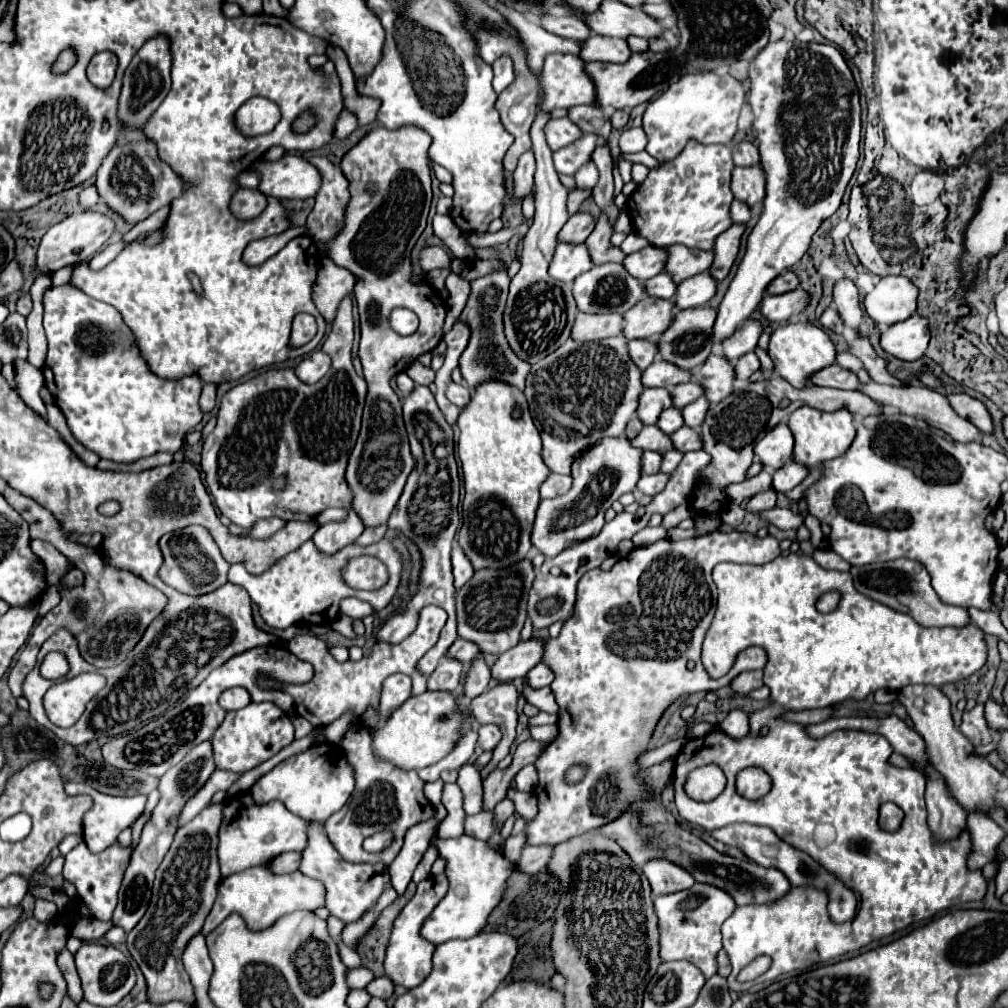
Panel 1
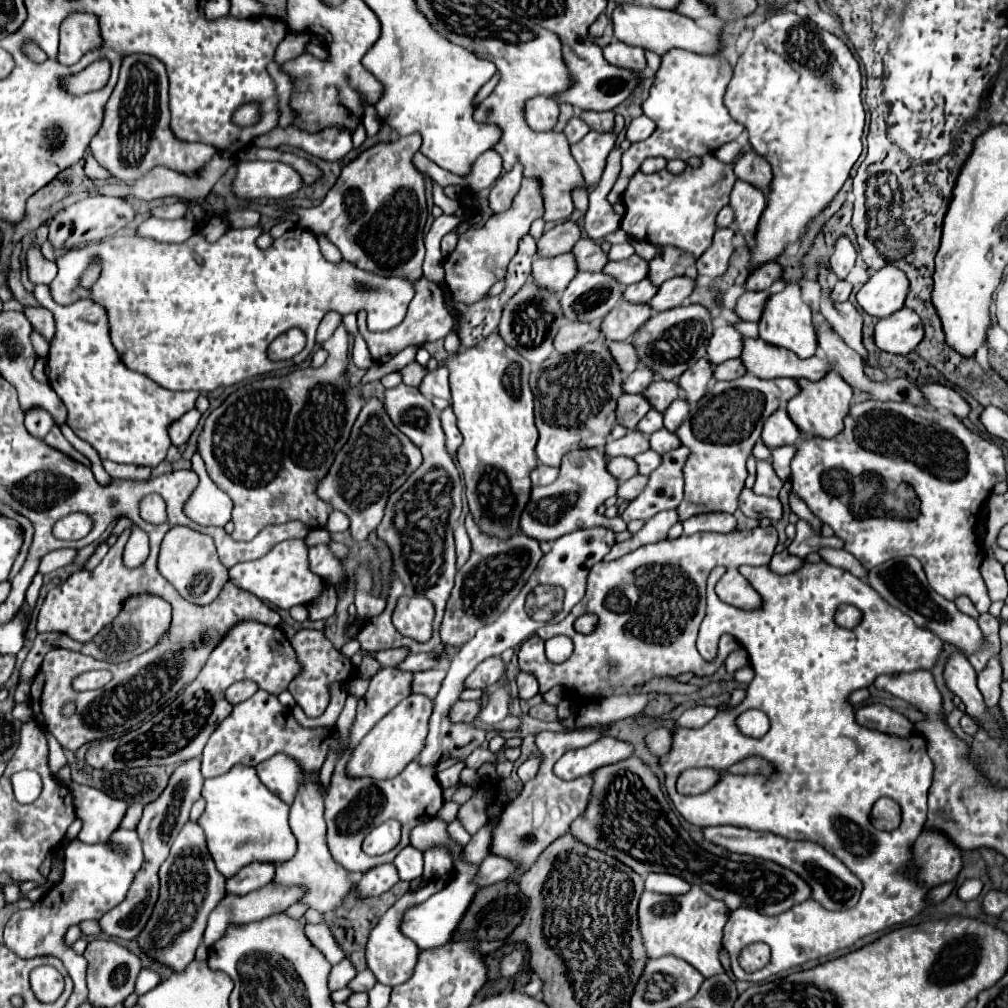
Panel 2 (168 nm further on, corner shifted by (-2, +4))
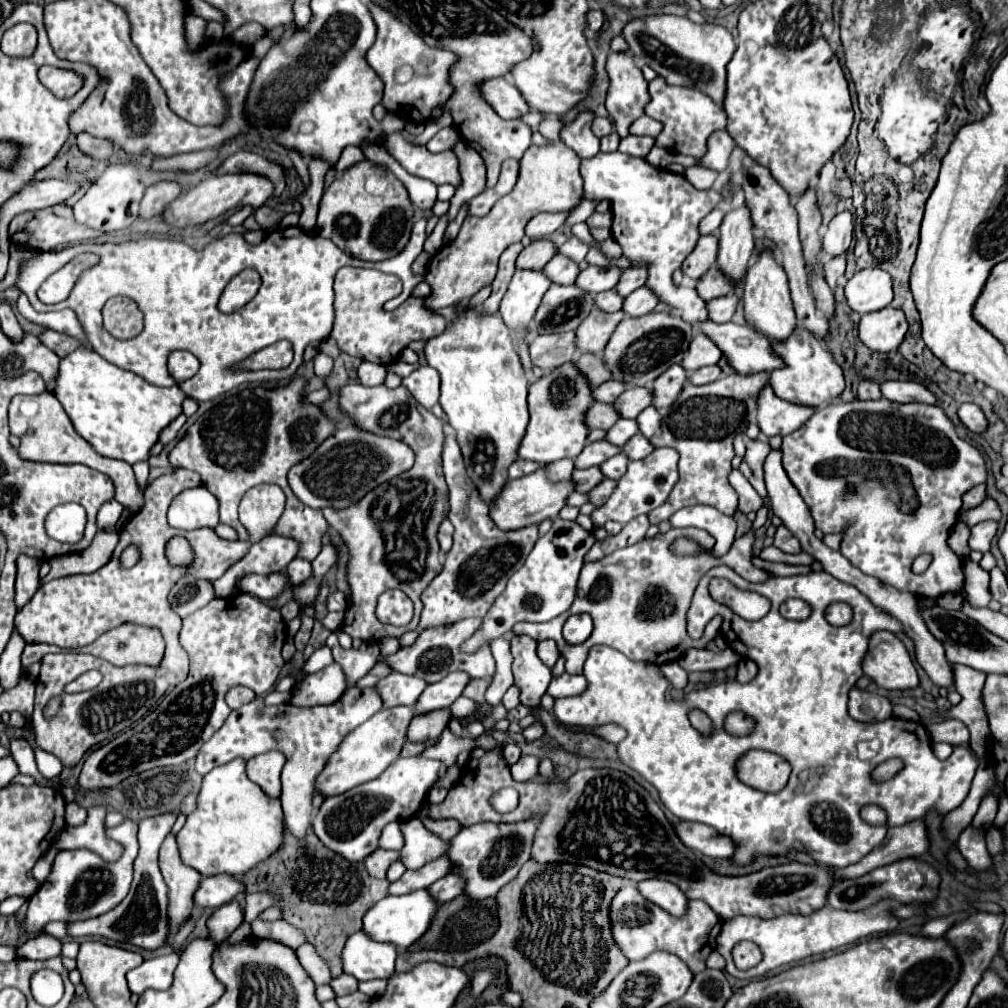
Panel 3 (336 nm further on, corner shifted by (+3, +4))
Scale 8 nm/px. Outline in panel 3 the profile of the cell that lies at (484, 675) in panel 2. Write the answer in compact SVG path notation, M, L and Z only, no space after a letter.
M449 673L443 681L427 685L413 705L415 713L421 715L437 709L449 709L449 705L463 693L467 683L469 679L465 679L465 673Z

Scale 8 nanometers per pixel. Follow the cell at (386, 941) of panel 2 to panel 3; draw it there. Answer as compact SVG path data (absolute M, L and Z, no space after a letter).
M355 933L343 947L343 971L353 975L357 981L389 979L395 971L397 951L395 945L369 941L365 933Z

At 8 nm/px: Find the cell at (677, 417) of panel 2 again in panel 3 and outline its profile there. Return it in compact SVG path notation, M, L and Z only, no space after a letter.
M651 405L647 409L641 411L641 415L637 415L637 427L639 433L645 435L647 439L653 437L653 433L657 433L657 429L661 429L661 415L657 413L657 409L653 409Z

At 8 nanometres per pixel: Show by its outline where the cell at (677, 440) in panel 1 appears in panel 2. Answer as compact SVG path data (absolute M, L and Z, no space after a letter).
M660 429L656 433L650 435L650 447L656 451L656 453L668 453L670 449L678 449L682 445L682 441L678 441L680 437L672 431L666 431L666 429Z

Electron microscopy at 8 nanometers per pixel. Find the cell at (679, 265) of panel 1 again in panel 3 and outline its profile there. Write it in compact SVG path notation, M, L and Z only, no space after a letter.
M621 269L621 279L617 281L615 291L627 297L635 289L639 289L643 283L645 283L645 273L641 273L641 269Z

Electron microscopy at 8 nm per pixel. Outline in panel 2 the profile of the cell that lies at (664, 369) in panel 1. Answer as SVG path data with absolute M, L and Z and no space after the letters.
M638 365L638 369L626 377L624 389L626 389L626 393L642 393L644 389L648 389L648 385L654 379L656 379L656 373L650 367Z

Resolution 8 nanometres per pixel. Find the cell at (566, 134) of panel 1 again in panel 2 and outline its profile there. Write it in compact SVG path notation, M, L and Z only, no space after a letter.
M534 97L530 105L526 105L526 121L534 131L552 131L558 121L560 107L550 97Z

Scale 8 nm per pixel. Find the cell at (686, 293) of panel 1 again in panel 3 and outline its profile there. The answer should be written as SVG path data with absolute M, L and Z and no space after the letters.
M637 289L623 299L621 311L629 317L641 317L653 311L655 305L657 305L657 297L653 297L653 293L645 293L645 289Z

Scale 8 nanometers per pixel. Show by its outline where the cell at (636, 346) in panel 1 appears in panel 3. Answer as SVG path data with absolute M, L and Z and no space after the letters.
M581 353L575 357L575 367L585 375L585 379L589 381L589 387L595 389L597 385L601 385L603 381L609 379L609 373L605 373L605 365L601 365L601 357L593 357L589 353Z

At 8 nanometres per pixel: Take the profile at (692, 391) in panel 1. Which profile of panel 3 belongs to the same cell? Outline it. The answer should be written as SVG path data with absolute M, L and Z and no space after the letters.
M629 387L613 403L615 411L623 419L635 419L649 405L651 405L651 397L647 387Z

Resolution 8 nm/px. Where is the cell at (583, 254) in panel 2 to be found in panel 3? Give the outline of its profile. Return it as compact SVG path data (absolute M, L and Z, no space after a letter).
M555 255L555 257L543 267L543 273L545 273L545 277L547 277L551 283L557 283L557 285L573 285L573 281L577 279L579 267L577 267L577 263L573 263L571 259L567 259L567 257L563 257L563 255Z

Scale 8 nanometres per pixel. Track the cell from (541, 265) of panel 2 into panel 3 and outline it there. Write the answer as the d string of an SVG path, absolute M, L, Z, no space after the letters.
M515 271L499 307L505 325L515 335L519 357L527 373L533 369L527 349L527 335L531 329L529 323L537 311L537 305L541 303L545 289L549 289L549 281L541 277L541 271Z

